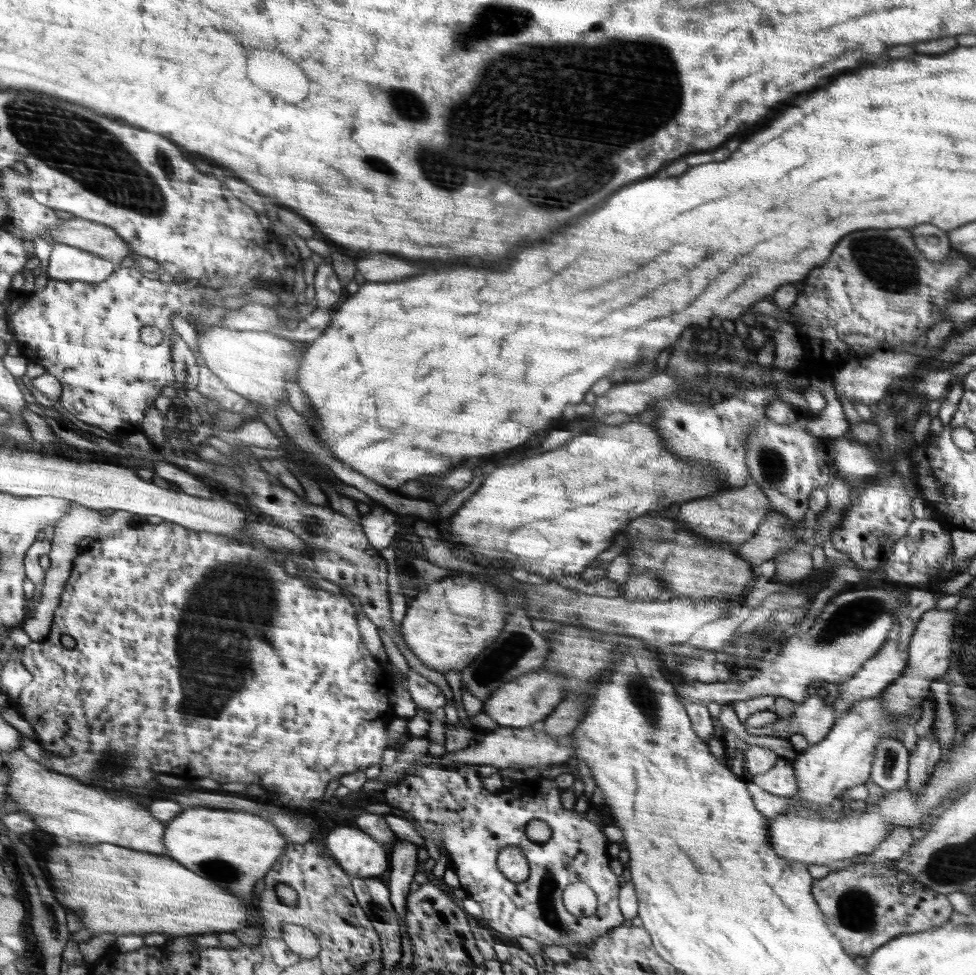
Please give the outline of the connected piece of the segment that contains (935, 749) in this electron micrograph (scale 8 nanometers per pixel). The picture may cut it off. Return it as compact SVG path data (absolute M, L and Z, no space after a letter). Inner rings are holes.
M932 726L927 734L917 740L916 748L909 752L906 786L910 787L910 791L914 791L914 795L918 795L924 785L928 785L932 771L940 761L941 752L938 736Z

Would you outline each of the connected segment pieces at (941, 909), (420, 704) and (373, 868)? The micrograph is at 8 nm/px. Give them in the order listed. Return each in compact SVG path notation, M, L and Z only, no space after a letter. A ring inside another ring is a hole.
M888 861L858 863L830 871L823 878L815 879L812 891L814 900L818 900L821 911L825 913L829 929L854 958L868 958L900 934L936 929L954 912L953 904L945 893L915 881L909 872L898 869L895 863ZM906 884L914 886L910 896L902 893L901 888Z
M412 669L408 672L407 687L417 708L433 712L447 703L446 696L436 684L428 681L424 676L416 674Z
M340 826L327 830L324 843L338 866L350 877L376 877L388 868L386 848L362 829Z

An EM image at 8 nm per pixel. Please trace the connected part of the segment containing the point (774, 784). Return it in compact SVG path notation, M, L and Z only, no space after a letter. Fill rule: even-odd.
M780 760L778 768L774 768L774 772L770 772L766 776L755 776L750 780L776 796L790 797L798 794L798 783L796 783L794 767L792 768L786 760Z

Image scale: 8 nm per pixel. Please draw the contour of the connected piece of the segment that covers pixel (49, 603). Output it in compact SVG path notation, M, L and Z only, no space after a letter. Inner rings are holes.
M78 502L72 504L72 510L68 512L68 515L50 531L50 540L52 542L49 553L50 569L46 572L42 602L37 607L35 615L26 620L23 625L25 631L32 636L32 639L38 642L50 636L56 612L60 608L60 604L62 604L62 596L67 592L74 561L78 557L79 547L84 538L93 537L96 540L113 538L120 532L135 525L134 515L136 515L135 512L117 510L112 516L105 516L102 511L90 509Z

